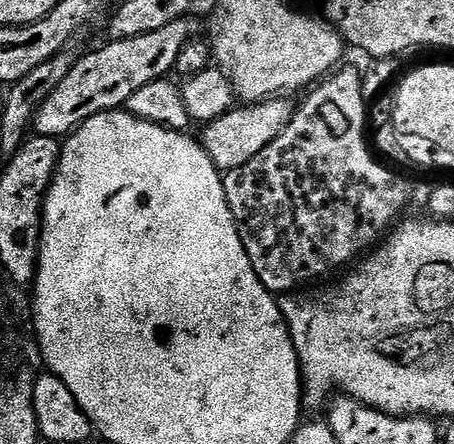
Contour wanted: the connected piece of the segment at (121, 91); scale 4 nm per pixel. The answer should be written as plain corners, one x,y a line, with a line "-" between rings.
189,18
174,21
164,29
156,29
156,33
144,33
144,37
116,39
107,42
107,47
99,51
90,51
83,59
74,59
72,69
52,97
40,105
32,124
34,135
43,135
61,140
84,121
96,117
101,111
116,111
125,108
128,97
157,79
167,78
174,71
176,57
180,57
180,49
191,38

